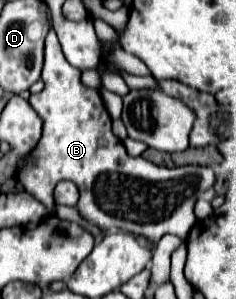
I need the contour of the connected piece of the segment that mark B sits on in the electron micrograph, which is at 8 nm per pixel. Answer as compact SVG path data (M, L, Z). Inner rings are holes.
M55 31L45 41L41 79L45 87L41 93L31 95L29 103L45 127L39 147L21 163L19 181L25 191L47 207L48 215L55 215L53 189L59 181L69 179L81 193L81 217L101 231L127 231L151 243L167 233L185 239L195 225L193 205L197 197L215 183L213 169L197 165L159 167L143 157L131 157L111 133L111 117L99 91L81 85L81 71L65 59Z

